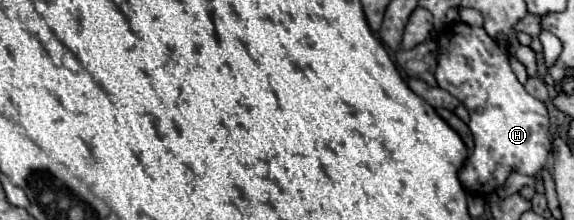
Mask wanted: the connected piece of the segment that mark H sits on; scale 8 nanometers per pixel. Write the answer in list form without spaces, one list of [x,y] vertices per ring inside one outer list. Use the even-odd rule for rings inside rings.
[[[464,22],[448,26],[438,38],[438,48],[436,82],[466,106],[470,114],[468,128],[474,136],[474,152],[458,172],[462,186],[468,192],[490,196],[504,186],[514,168],[526,176],[540,174],[550,154],[548,110],[518,82],[506,50],[484,28]]]

